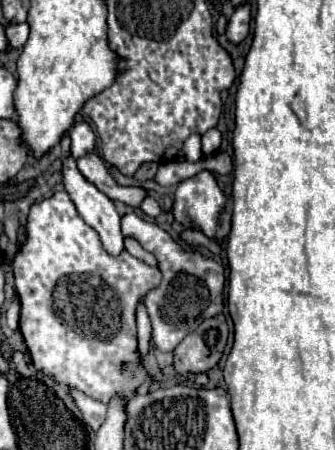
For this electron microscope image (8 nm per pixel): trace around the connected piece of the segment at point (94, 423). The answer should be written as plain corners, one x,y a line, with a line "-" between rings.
71,390
71,396
77,404
77,408
83,412
83,418
85,422
93,428
93,430
99,430
101,424
103,424
103,418
107,416
107,404
99,402
99,400
93,400
77,390

